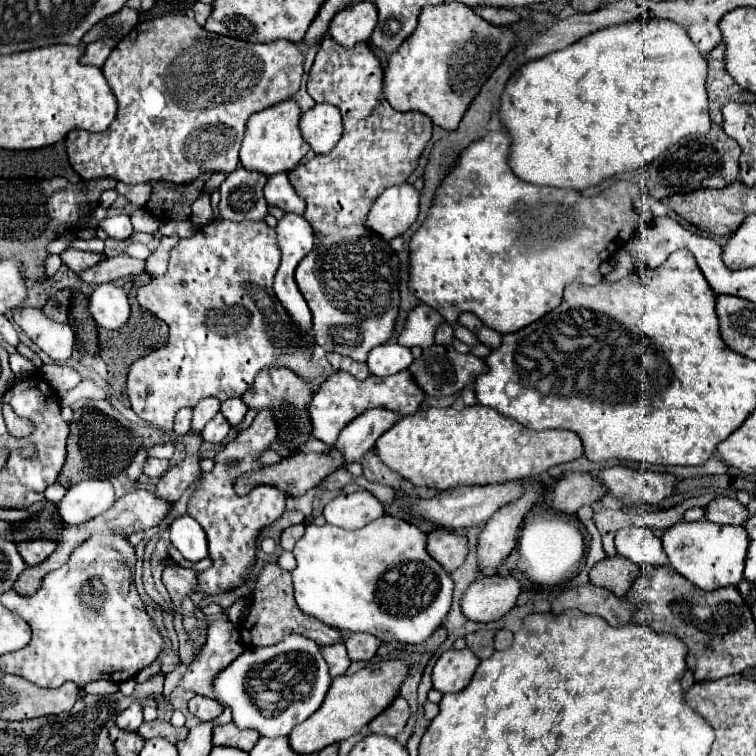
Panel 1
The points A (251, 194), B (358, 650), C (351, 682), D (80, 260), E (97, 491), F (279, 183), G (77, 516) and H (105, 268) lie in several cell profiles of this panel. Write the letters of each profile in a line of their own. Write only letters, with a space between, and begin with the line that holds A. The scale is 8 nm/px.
A
B
C
D
E G
F
H

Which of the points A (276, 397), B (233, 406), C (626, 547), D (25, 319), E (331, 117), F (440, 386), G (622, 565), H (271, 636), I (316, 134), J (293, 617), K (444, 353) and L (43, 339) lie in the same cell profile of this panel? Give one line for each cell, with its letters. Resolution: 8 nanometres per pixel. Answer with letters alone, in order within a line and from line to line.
A
B
C
D L
E I
F K
G
H J

